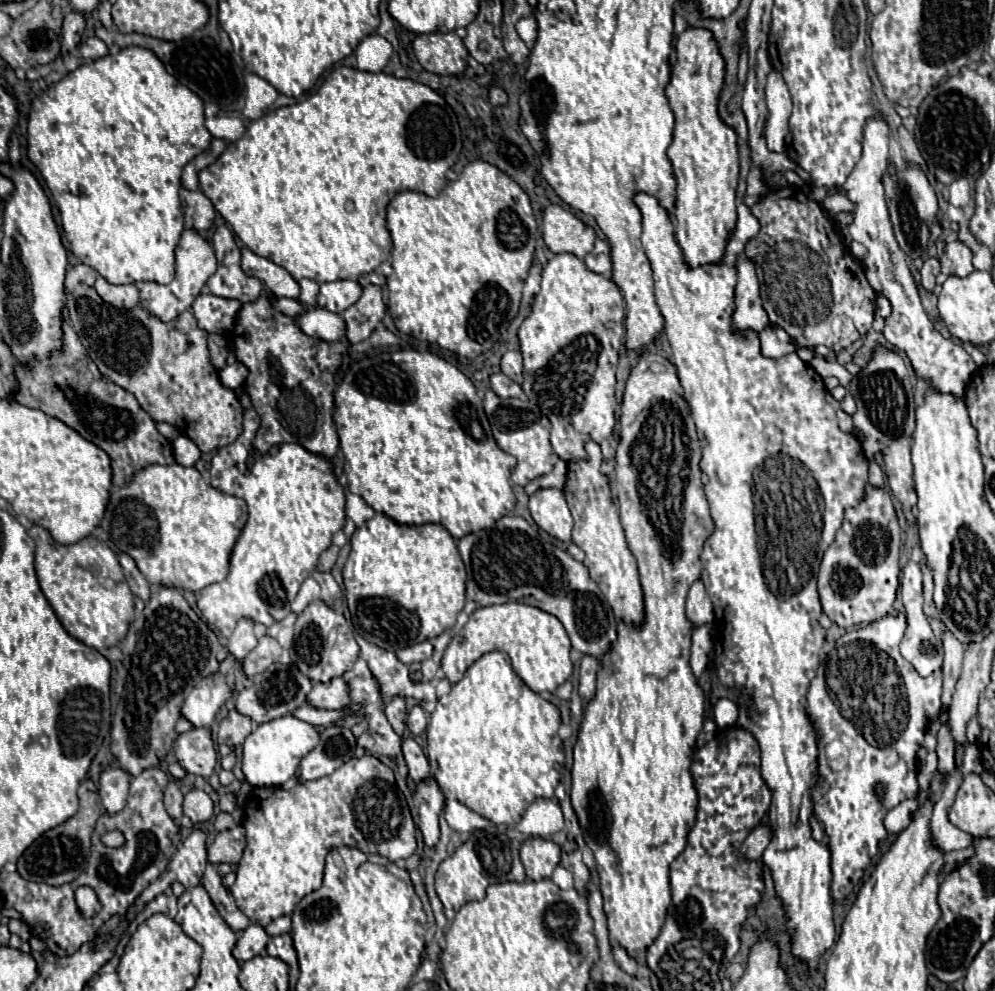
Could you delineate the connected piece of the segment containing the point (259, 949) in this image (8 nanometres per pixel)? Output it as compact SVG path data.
M250 924L240 936L238 936L238 942L236 942L236 948L234 948L234 958L238 962L246 962L258 954L264 952L266 944L268 944L270 936L266 934L266 930L258 924Z

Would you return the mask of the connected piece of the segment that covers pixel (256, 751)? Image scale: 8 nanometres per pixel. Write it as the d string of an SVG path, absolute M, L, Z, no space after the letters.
M286 714L286 716L280 716L276 720L270 720L270 722L264 722L264 724L258 724L250 734L248 738L244 740L244 760L242 760L242 770L244 770L244 776L246 780L252 784L252 786L282 786L286 780L290 780L298 766L300 766L300 760L318 746L318 740L320 740L320 734L316 730L316 726L292 716L292 714Z

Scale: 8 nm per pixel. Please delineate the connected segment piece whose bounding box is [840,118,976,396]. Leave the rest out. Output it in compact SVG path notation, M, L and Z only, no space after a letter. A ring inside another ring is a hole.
M868 118L862 136L862 158L850 172L848 180L840 186L846 192L846 198L854 204L854 220L848 226L848 234L852 240L868 248L868 258L864 260L866 278L870 286L874 286L874 290L886 296L892 304L892 314L886 318L886 326L882 332L884 338L894 348L904 350L908 354L920 378L928 380L940 392L964 396L964 388L970 376L976 372L976 364L960 344L946 340L934 330L930 318L922 308L916 282L906 262L906 254L900 250L892 232L884 194L884 174L888 170L888 140L888 124L884 122L884 118Z

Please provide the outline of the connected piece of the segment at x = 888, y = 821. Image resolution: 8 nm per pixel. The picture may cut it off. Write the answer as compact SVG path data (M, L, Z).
M906 800L892 808L884 816L884 828L888 830L888 834L900 834L906 828L906 822L910 822L910 814L916 810L916 806L918 804L914 800Z

